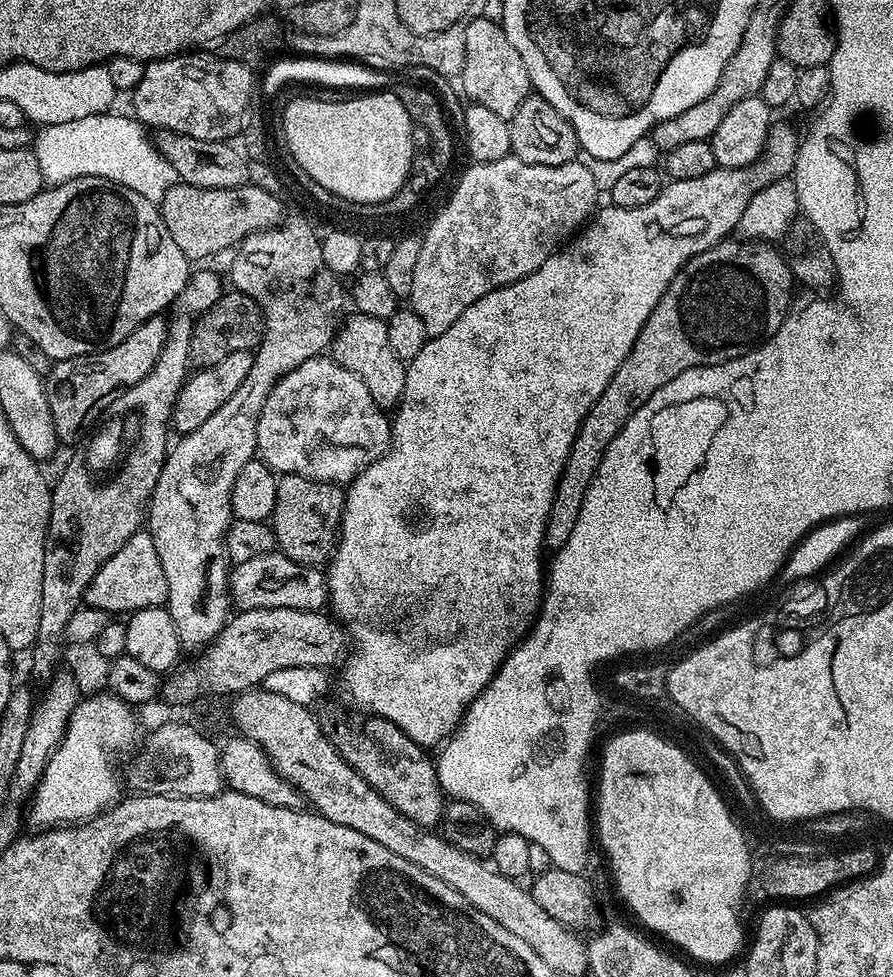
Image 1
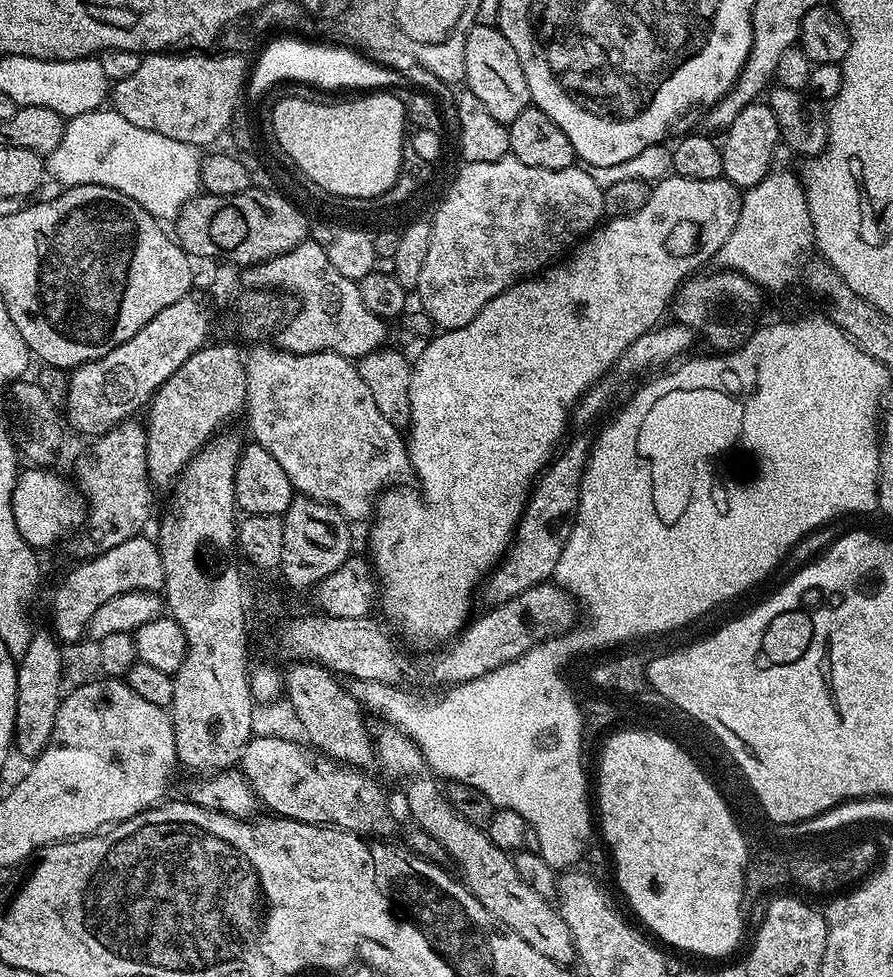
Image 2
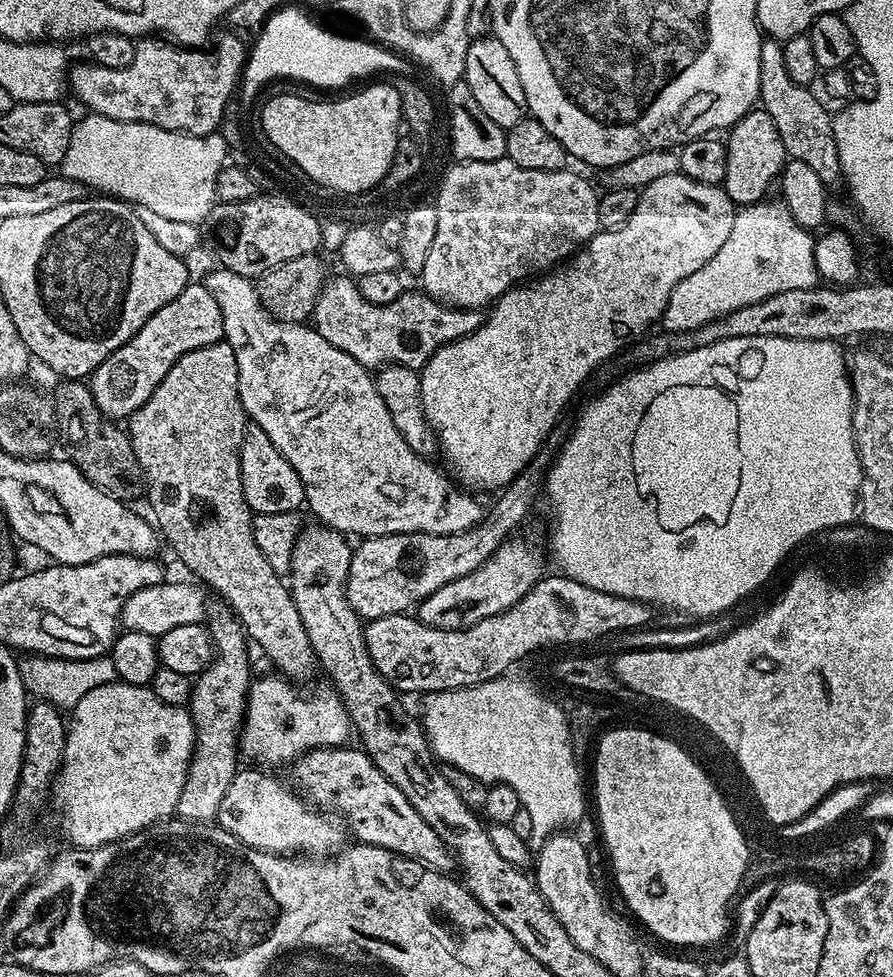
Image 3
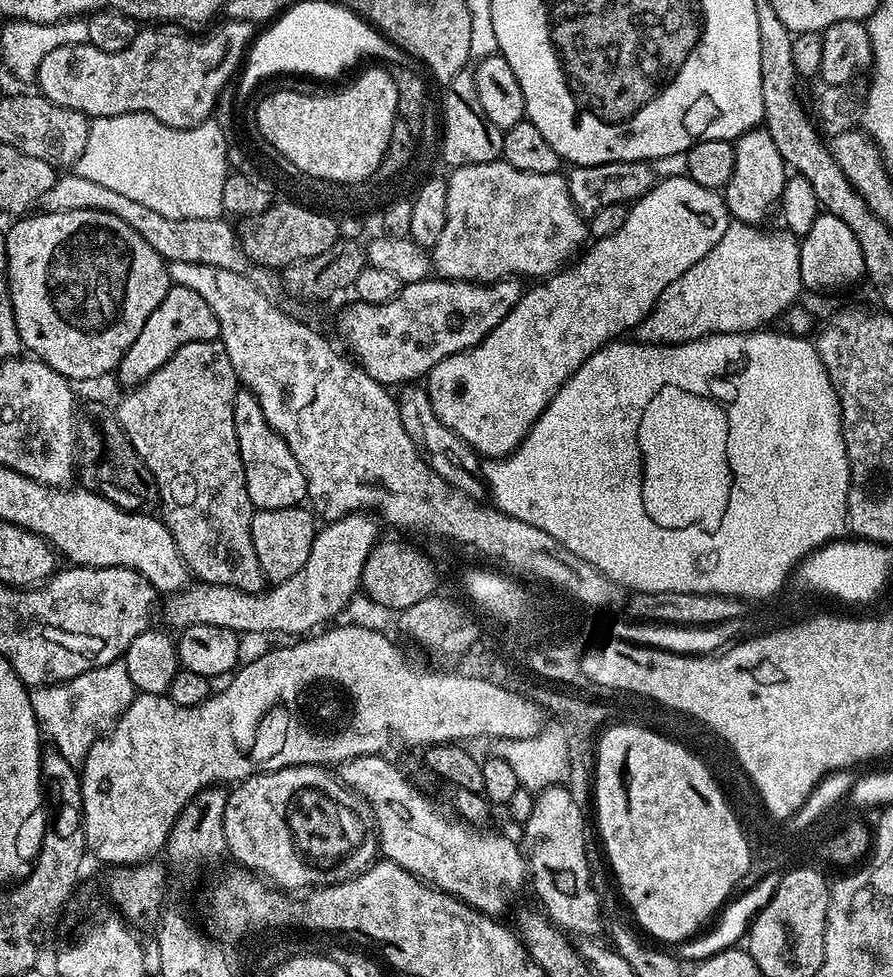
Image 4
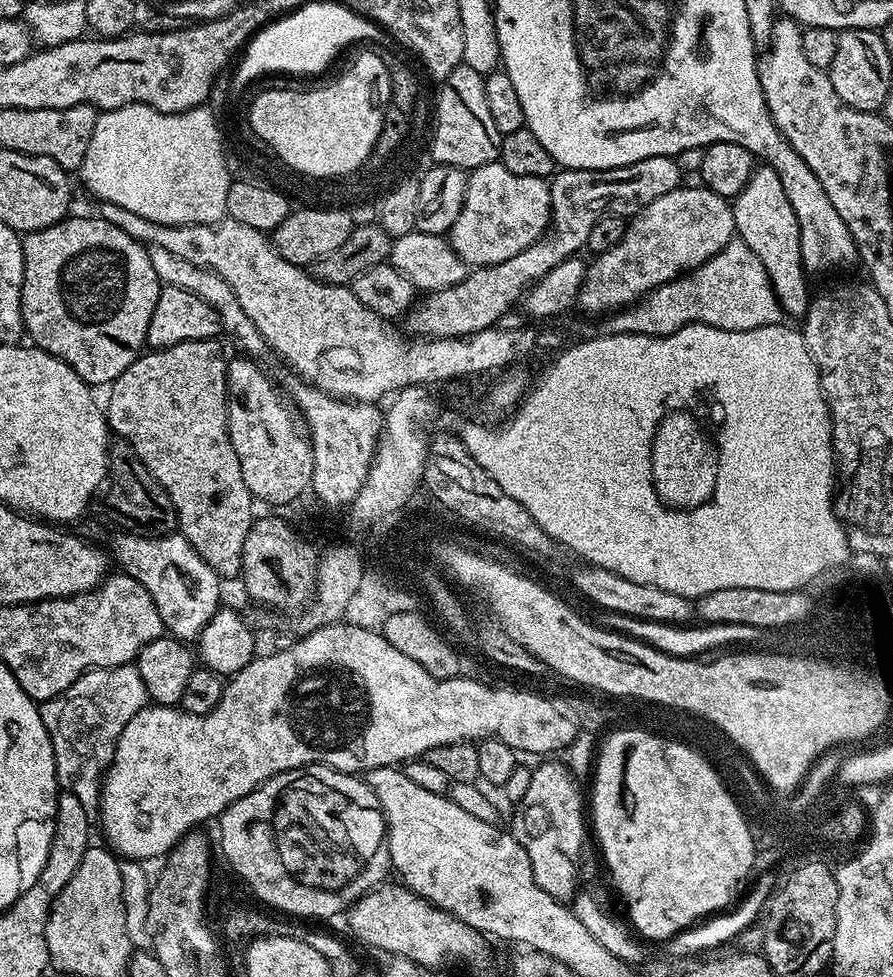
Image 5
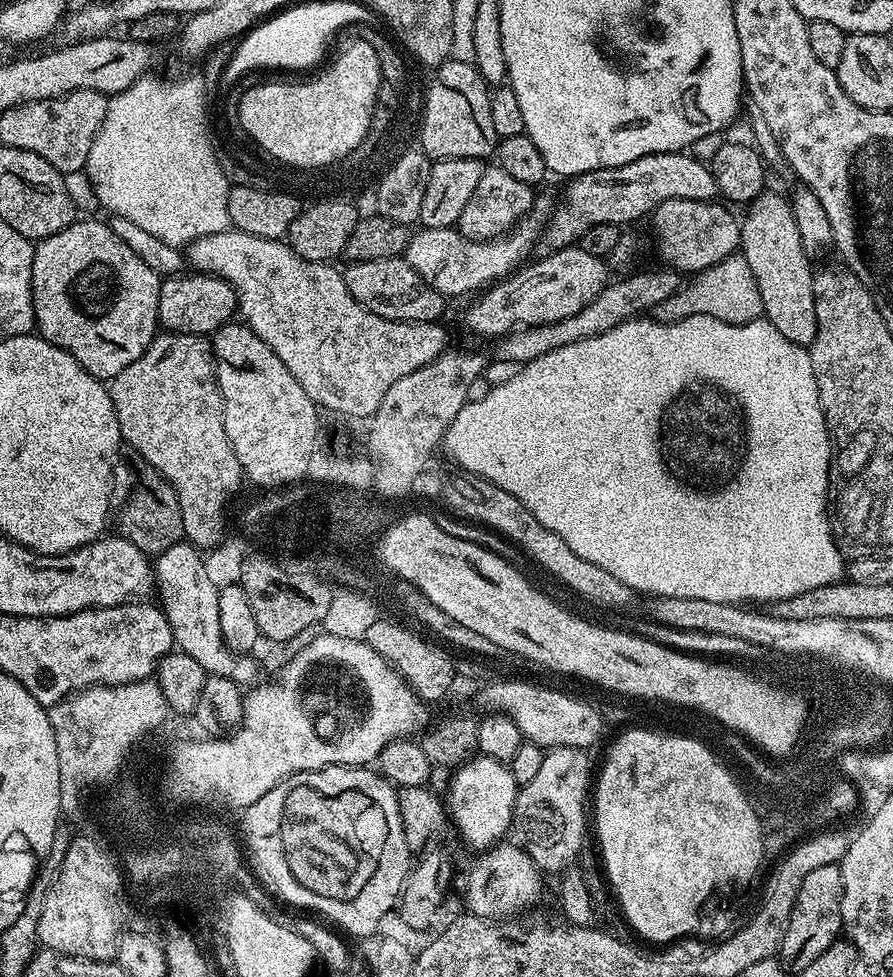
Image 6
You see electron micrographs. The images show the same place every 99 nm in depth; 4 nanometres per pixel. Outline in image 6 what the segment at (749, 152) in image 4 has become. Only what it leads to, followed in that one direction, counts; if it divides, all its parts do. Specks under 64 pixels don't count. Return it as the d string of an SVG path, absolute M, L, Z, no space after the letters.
M765 190L747 205L740 225L739 251L753 271L754 281L762 296L763 319L769 320L790 342L810 346L816 333L814 318L813 261L802 246L798 222L794 222L791 203L776 192Z

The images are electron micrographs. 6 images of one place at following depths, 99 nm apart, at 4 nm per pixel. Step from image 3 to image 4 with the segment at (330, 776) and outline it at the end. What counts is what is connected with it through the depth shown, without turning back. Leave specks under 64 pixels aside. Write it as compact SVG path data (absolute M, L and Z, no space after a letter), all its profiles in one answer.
M377 754L374 756L359 756L353 760L345 760L343 764L339 765L338 768L338 779L347 786L350 790L354 790L360 795L367 804L372 808L372 816L374 817L374 831L378 837L378 852L383 859L394 862L398 866L402 866L410 874L417 876L419 880L423 880L425 884L430 884L432 887L437 888L440 892L450 894L454 898L458 898L463 904L468 904L474 910L478 910L484 916L490 916L493 918L503 917L503 912L507 910L508 903L519 894L523 888L526 888L526 881L529 879L530 873L528 870L528 861L525 853L522 851L521 845L516 844L512 840L507 840L504 836L495 836L494 833L488 832L490 830L477 830L475 827L471 827L468 824L461 822L459 819L447 816L444 812L439 812L390 761L387 760L387 755Z

